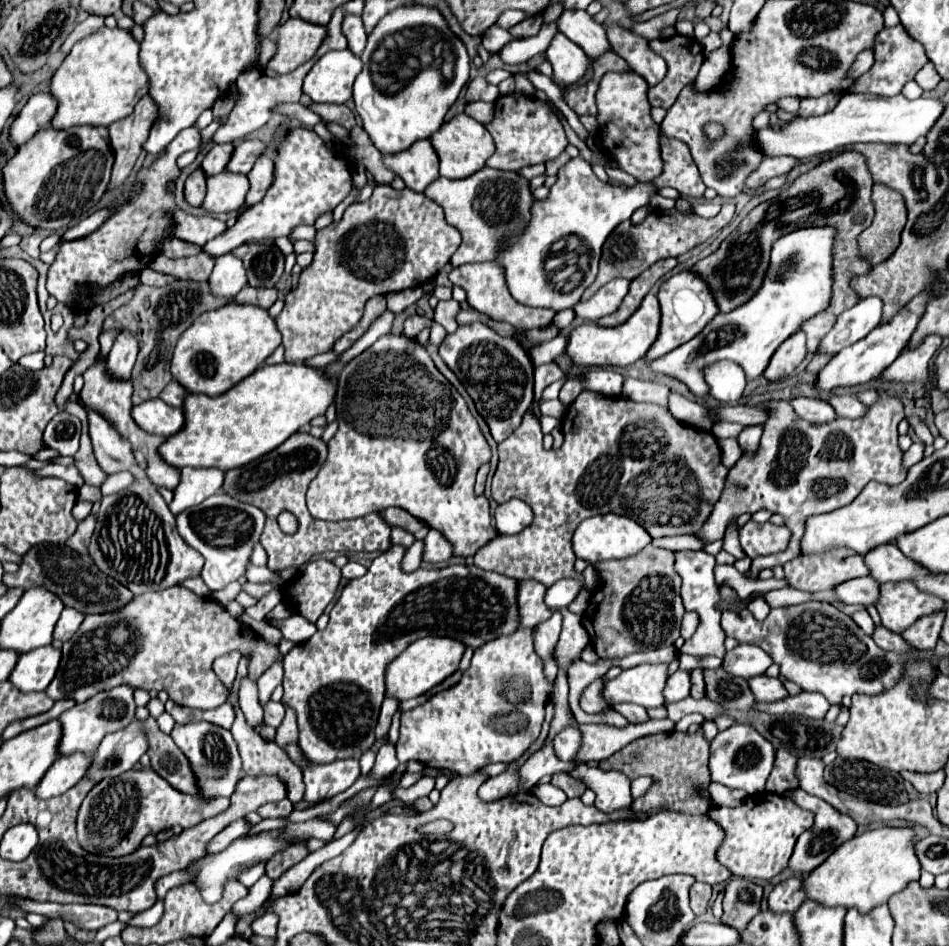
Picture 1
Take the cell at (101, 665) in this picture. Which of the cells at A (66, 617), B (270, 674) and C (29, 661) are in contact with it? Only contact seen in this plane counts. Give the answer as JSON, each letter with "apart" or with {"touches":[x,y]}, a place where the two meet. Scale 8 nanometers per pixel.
{"A":{"touches":[75,632]},"B":{"touches":[268,667]},"C":{"touches":[56,671]}}

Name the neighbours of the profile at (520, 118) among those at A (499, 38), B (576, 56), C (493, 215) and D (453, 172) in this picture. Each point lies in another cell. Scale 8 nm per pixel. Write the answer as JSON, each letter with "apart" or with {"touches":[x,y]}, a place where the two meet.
{"A":"apart","B":"apart","C":{"touches":[500,169]},"D":{"touches":[493,141]}}

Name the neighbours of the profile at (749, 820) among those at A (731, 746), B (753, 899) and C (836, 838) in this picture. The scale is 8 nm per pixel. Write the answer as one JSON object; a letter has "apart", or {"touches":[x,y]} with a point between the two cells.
{"A":{"touches":[756,793]},"B":{"touches":[743,877]},"C":{"touches":[801,832]}}

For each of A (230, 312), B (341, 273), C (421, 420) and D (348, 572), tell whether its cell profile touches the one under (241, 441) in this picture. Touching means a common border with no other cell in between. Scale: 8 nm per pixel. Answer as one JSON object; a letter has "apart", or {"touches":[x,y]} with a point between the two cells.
{"A":{"touches":[229,388]},"B":{"touches":[293,362]},"C":{"touches":[335,389]},"D":"apart"}

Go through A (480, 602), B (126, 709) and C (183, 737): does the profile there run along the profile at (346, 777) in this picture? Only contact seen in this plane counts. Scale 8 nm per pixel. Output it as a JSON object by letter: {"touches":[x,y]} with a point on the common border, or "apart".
{"A":{"touches":[322,764]},"B":"apart","C":"apart"}

